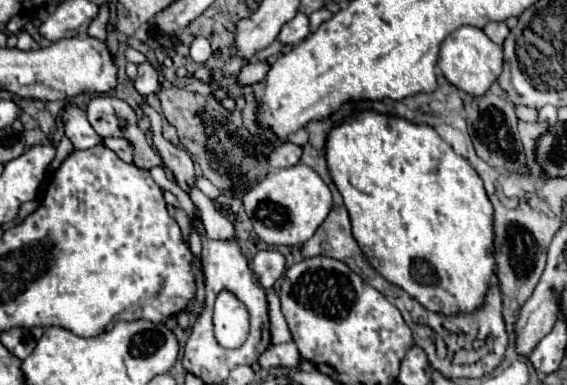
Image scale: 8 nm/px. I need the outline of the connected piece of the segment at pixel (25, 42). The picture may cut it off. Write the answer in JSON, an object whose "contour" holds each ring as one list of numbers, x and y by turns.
{"contour":[[20,31,20,33,18,33,18,45,16,45,16,47,22,49,22,51,26,51,26,49,40,49,42,45,36,43,26,31]]}

